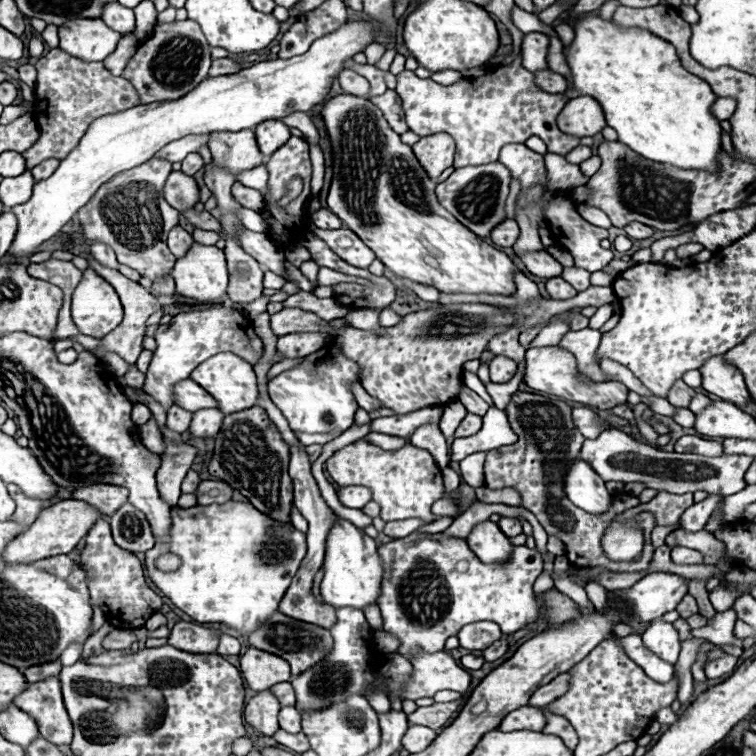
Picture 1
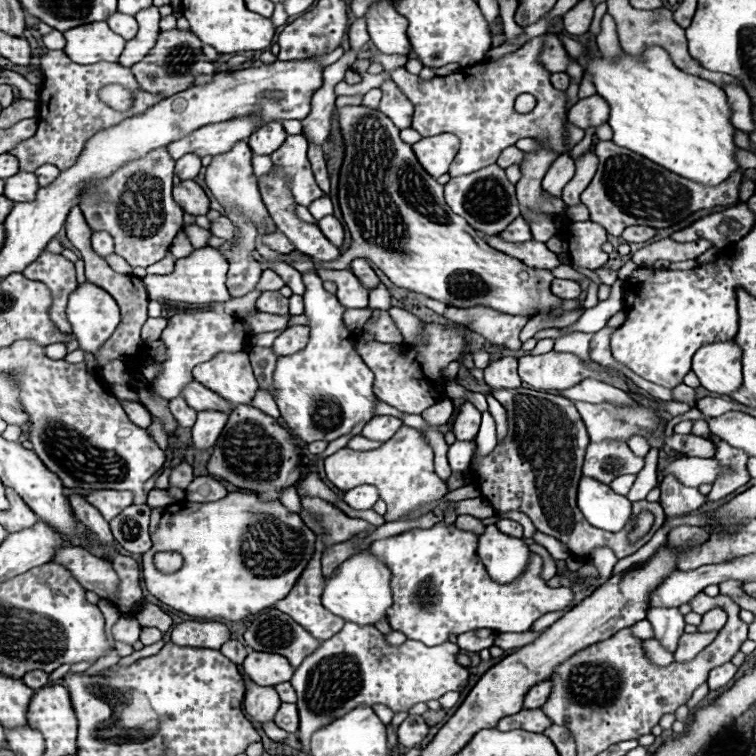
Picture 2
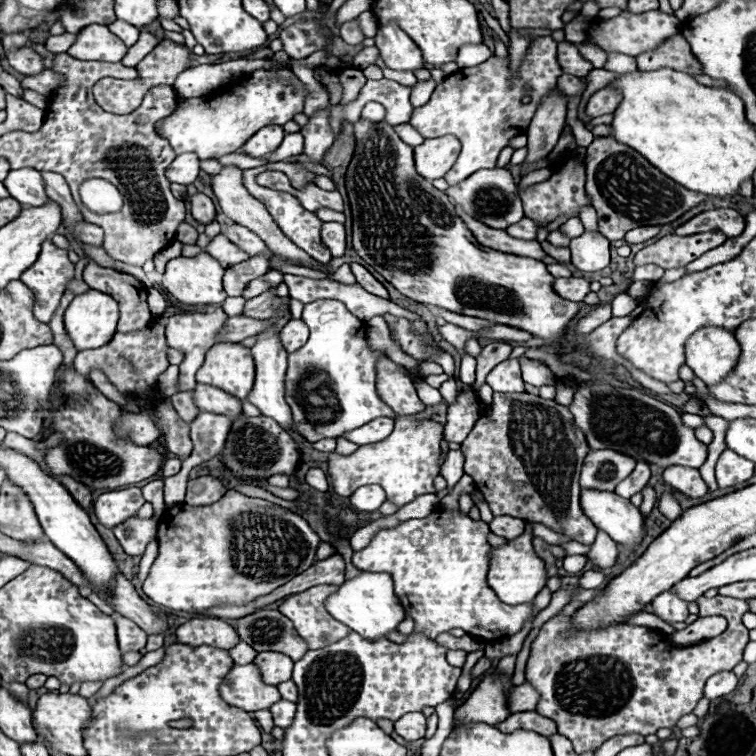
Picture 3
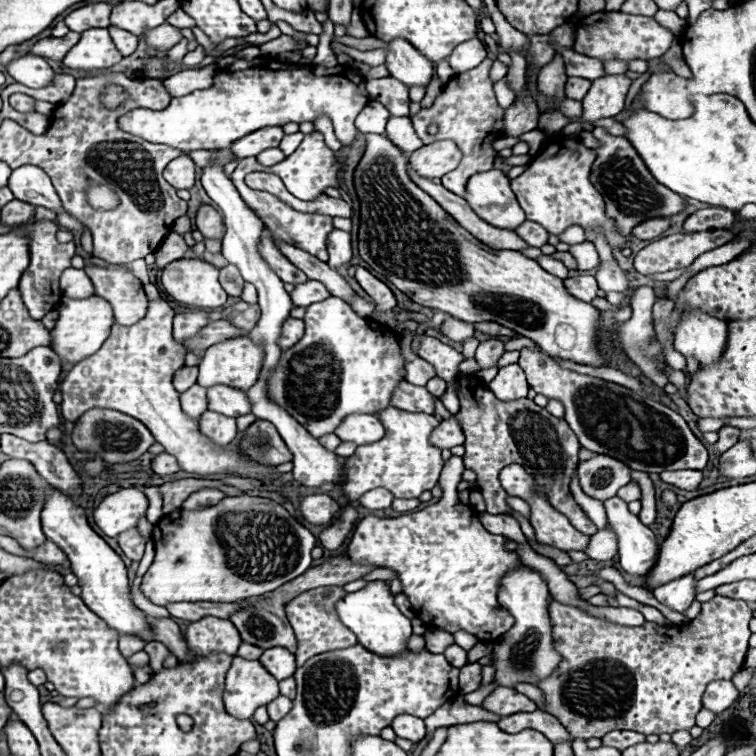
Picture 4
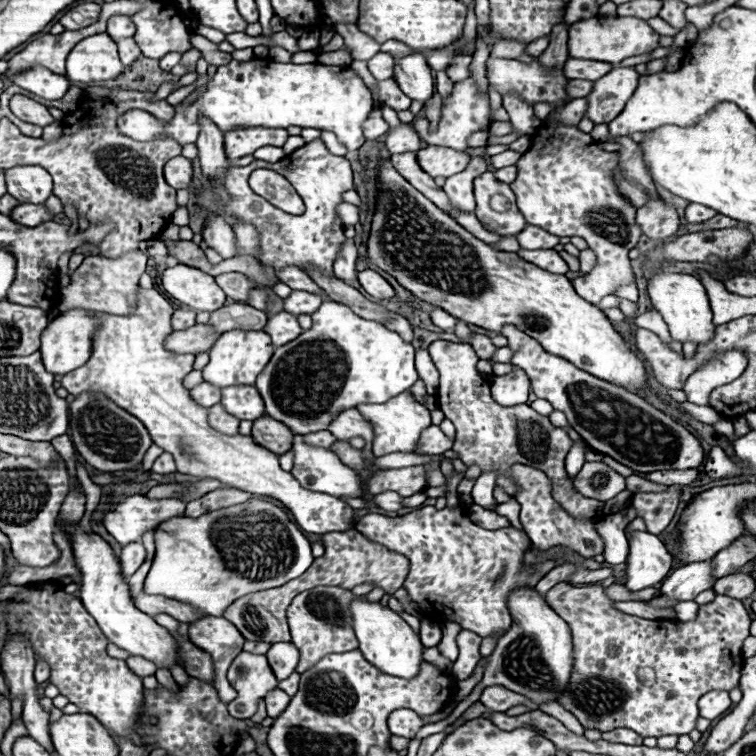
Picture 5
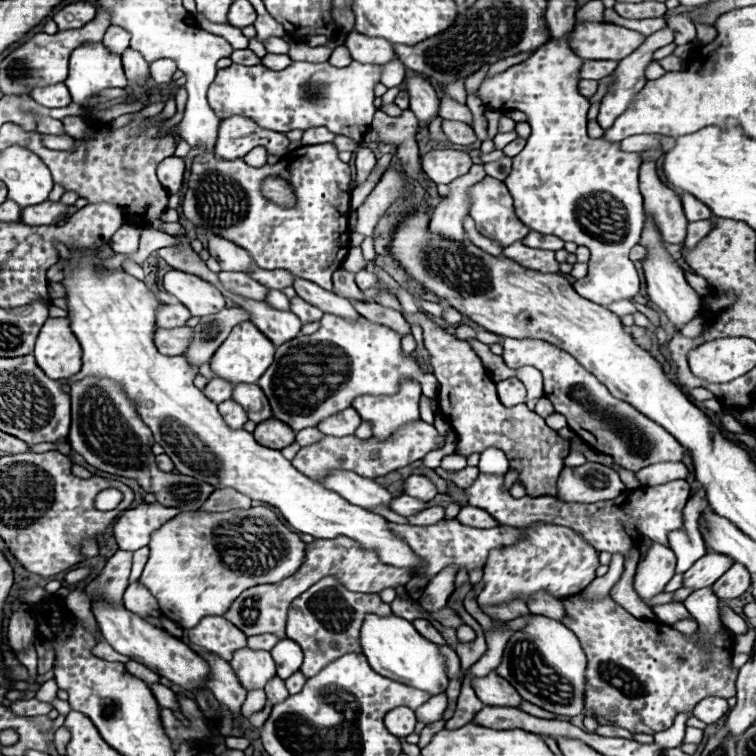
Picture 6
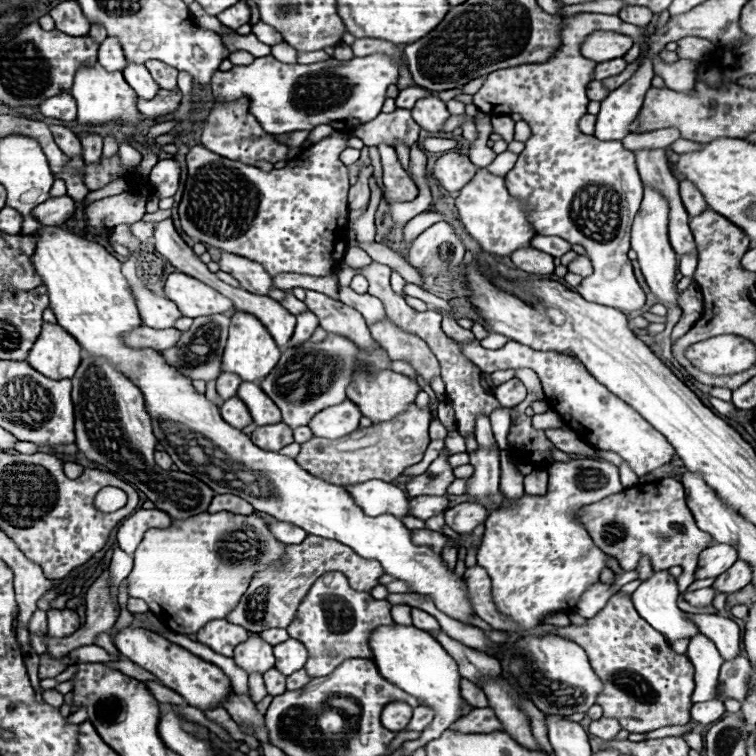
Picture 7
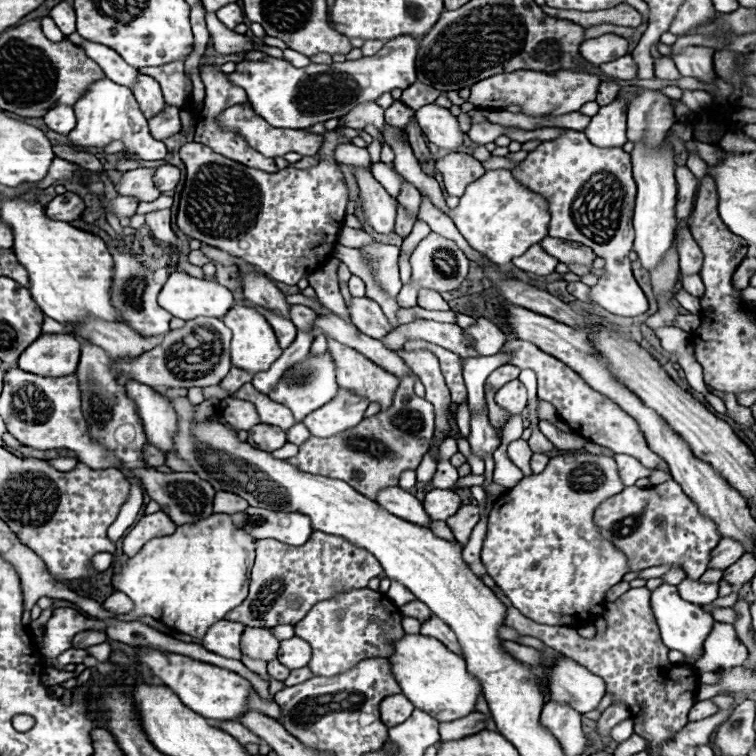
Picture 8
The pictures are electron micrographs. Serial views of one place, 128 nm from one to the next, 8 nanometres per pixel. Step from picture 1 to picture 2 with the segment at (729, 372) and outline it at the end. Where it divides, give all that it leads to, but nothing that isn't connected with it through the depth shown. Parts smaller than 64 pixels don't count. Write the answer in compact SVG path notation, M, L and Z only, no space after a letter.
M716 342L702 346L694 360L692 372L700 378L700 384L720 396L728 396L742 386L740 348L730 342Z

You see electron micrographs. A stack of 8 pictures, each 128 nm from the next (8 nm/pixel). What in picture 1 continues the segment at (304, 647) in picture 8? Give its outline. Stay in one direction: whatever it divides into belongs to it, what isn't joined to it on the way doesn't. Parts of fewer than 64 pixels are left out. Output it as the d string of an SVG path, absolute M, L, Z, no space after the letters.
M248 648L248 652L240 658L240 672L254 692L262 692L274 684L290 680L288 662L280 660L280 656L260 652L258 648Z

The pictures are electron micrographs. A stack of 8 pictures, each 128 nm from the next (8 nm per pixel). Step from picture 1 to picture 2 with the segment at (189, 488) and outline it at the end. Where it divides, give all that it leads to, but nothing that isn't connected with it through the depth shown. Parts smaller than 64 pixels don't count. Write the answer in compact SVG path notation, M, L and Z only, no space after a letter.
M186 462L178 464L178 466L176 466L176 468L172 468L172 472L170 472L170 486L178 486L178 488L186 490L186 488L188 488L188 484L190 484L192 480L194 480L192 466L190 466L190 464L186 464Z

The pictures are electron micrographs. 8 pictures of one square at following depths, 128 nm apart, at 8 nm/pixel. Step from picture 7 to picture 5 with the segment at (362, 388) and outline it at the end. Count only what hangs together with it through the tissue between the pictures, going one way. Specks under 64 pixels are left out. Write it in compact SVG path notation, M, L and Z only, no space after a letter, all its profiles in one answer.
M406 390L404 394L384 402L384 404L360 404L358 408L364 418L374 426L374 456L384 456L384 454L390 454L390 452L410 452L410 454L416 454L416 444L420 440L420 434L424 428L428 428L432 422L430 422L430 412L414 402L410 398L410 390Z

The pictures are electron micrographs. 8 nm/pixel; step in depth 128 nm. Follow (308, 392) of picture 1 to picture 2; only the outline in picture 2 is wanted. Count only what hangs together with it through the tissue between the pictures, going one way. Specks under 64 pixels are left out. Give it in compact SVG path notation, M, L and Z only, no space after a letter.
M304 272L302 278L306 284L304 314L310 318L312 336L304 352L278 358L272 382L276 388L274 400L284 422L300 440L306 444L316 440L332 442L348 434L360 420L372 418L376 402L372 392L374 374L356 354L352 332L342 324L346 308L322 288L322 280L316 272Z

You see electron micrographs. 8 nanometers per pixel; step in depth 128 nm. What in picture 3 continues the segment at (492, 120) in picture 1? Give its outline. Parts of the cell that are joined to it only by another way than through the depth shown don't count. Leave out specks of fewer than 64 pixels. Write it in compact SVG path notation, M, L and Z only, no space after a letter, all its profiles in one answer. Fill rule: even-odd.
M552 36L536 38L528 46L516 76L510 70L510 56L492 56L478 66L460 68L436 86L436 90L424 106L414 110L410 124L424 138L438 138L446 134L458 136L458 140L462 142L460 158L444 176L446 182L454 186L470 174L474 174L476 170L496 166L500 150L506 148L512 138L526 134L534 112L538 110L542 98L552 94L552 90L556 88L556 78L560 74L562 70L556 62L556 40L552 40ZM382 66L382 70L384 70L384 78L394 80L394 82L398 82L402 85L412 87L417 82L417 78L412 72L396 72L396 70L388 68L388 66ZM526 94L532 96L530 104L520 102Z

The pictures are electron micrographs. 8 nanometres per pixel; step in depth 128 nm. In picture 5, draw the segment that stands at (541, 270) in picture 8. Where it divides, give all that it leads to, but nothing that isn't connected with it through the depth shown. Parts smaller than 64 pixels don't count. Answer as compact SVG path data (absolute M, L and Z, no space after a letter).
M520 250L518 256L522 256L524 260L536 264L538 268L544 268L552 274L566 274L568 272L568 266L566 262L558 256L558 252L550 250Z

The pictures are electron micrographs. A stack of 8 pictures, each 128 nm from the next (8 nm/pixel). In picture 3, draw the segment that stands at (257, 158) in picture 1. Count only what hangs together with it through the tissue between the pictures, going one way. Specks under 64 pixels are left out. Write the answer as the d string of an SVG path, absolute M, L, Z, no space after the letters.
M230 164L230 166L224 166L218 174L212 176L212 190L214 190L214 194L216 194L216 198L218 198L220 206L222 206L222 212L224 212L228 218L232 218L236 224L242 224L242 226L250 228L252 232L256 232L256 234L266 242L266 246L268 246L274 254L282 254L282 256L288 256L288 258L294 258L294 260L302 260L302 262L312 262L312 258L310 258L304 250L296 248L296 244L292 244L292 242L280 232L278 224L272 220L272 216L268 214L268 210L264 208L264 204L260 204L260 200L256 200L256 198L246 190L246 186L244 186L244 170L242 170L242 168L232 166L232 164Z

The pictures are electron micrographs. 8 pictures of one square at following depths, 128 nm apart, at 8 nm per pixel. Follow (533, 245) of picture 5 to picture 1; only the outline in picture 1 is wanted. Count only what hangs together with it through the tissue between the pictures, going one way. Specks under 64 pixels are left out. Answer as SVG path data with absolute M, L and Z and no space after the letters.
M502 220L502 224L498 224L492 232L490 238L494 244L502 246L502 248L512 248L514 242L518 240L518 224L516 220Z

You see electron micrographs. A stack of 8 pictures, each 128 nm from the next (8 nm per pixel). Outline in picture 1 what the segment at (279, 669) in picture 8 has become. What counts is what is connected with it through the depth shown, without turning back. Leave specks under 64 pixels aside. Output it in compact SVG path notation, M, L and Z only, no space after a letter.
M282 708L280 710L280 728L282 730L286 730L286 732L290 732L290 734L296 734L296 732L300 732L302 728L300 728L300 722L302 722L302 714L300 714L300 710L298 708Z

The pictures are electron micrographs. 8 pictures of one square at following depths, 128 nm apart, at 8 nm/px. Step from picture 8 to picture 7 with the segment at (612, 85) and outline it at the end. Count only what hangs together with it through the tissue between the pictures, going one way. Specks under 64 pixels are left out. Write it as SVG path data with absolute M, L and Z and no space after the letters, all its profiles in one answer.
M592 80L592 82L588 84L586 94L588 94L590 100L598 100L598 102L602 102L602 100L608 96L608 92L606 92L604 86L602 86L602 82L598 82L598 80Z

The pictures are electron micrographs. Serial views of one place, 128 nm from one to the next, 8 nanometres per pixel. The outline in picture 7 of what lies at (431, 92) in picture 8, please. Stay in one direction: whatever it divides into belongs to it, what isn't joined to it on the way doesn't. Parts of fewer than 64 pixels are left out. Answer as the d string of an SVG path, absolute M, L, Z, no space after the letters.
M420 86L404 88L404 90L400 90L400 94L398 94L398 98L396 98L396 106L410 110L418 98L424 98L424 96L428 96L428 94L430 94L430 92L424 90L424 88L420 88Z

